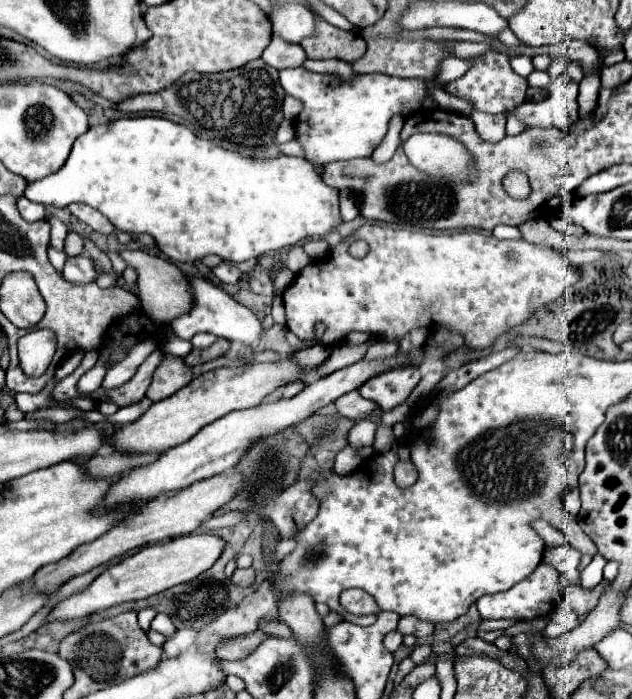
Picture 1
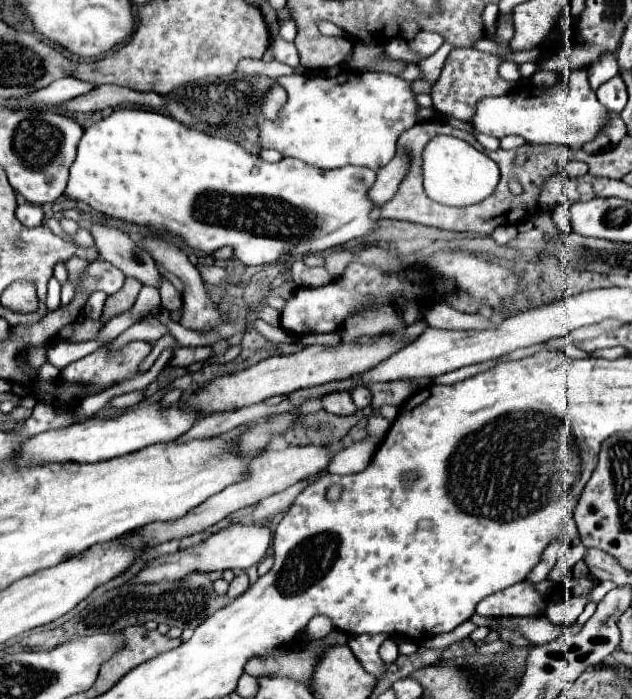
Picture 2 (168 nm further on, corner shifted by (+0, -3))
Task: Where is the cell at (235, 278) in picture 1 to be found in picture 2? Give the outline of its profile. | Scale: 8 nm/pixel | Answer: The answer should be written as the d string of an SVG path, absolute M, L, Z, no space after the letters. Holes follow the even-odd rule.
M198 263L196 269L200 271L200 277L204 279L204 283L210 283L210 285L220 285L226 277L226 271L218 265L202 265Z

